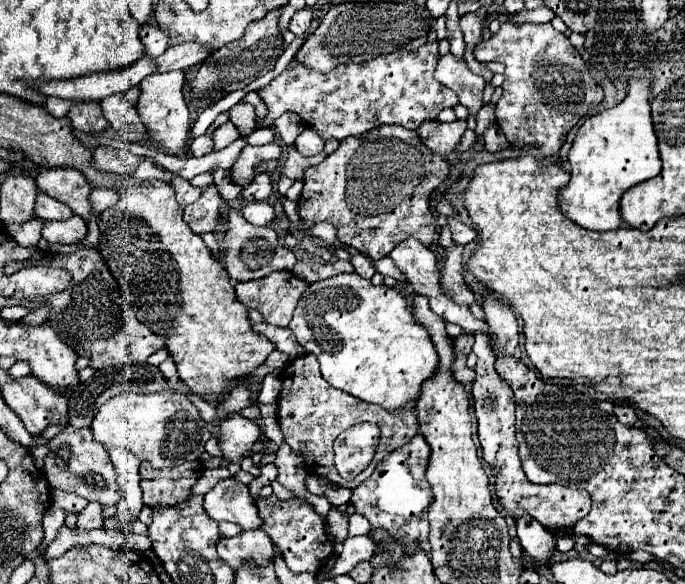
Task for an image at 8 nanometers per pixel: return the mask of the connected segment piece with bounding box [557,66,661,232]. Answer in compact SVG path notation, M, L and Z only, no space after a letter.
M637 68L641 76L629 78L627 96L617 106L599 114L587 116L575 134L569 150L571 180L559 190L557 202L561 212L589 230L615 230L623 226L619 216L621 194L661 172L661 158L657 150L657 136L651 120L651 80L649 68Z

